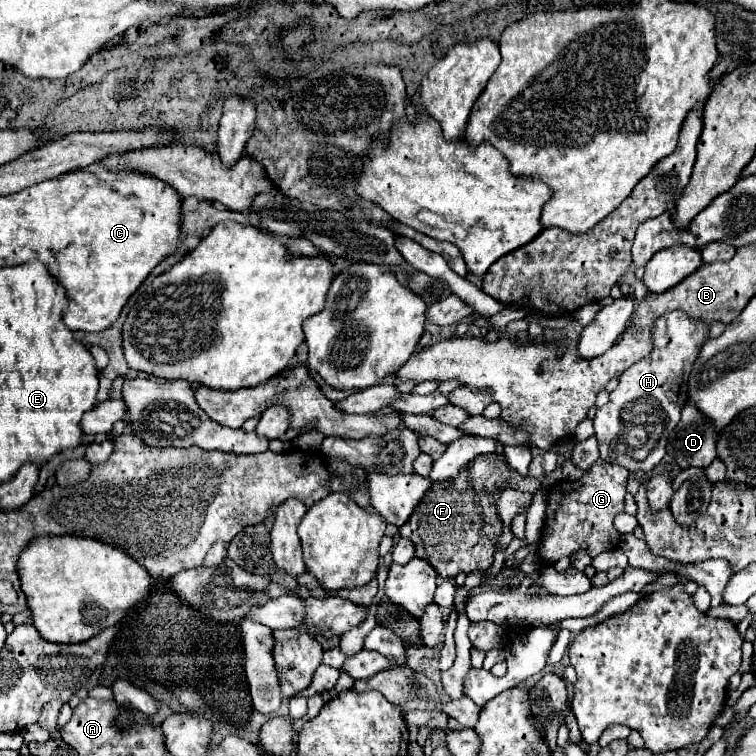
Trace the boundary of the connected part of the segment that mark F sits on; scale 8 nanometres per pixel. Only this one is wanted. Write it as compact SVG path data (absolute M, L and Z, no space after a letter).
M463 469L455 481L435 483L425 499L417 505L409 521L399 527L401 537L407 537L415 543L417 557L431 563L443 579L455 577L461 571L473 573L489 569L493 563L493 539L501 533L501 521L493 507L499 491L491 495L475 493L467 485L467 475L467 469Z

